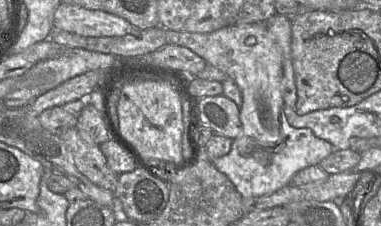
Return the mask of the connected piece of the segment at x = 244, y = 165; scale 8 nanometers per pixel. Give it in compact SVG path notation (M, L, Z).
M265 22L226 26L209 33L193 33L167 30L167 44L187 47L231 78L242 95L240 121L242 133L233 140L231 150L225 156L210 161L214 167L225 174L233 183L243 199L256 198L274 193L289 185L291 178L298 171L318 165L333 151L333 146L317 138L309 128L292 127L284 114L284 100L281 90L283 77L282 54L277 43L268 31Z

